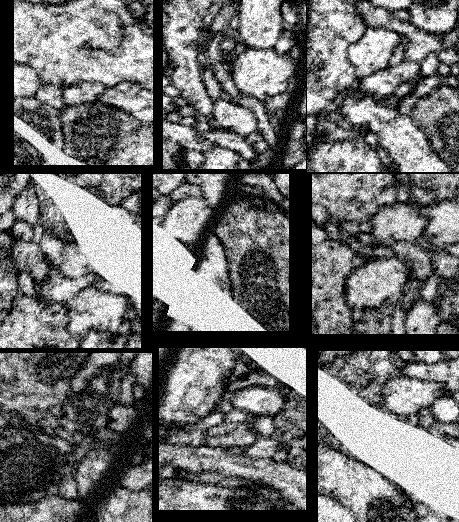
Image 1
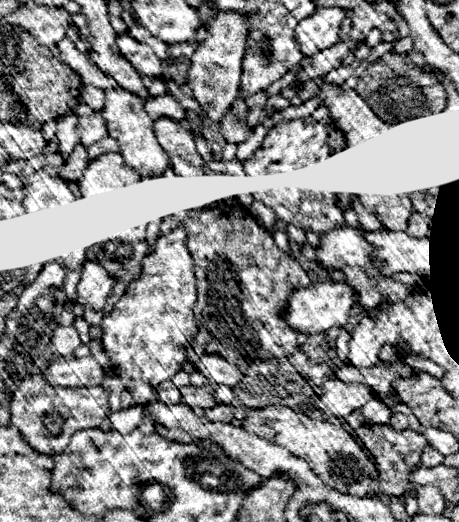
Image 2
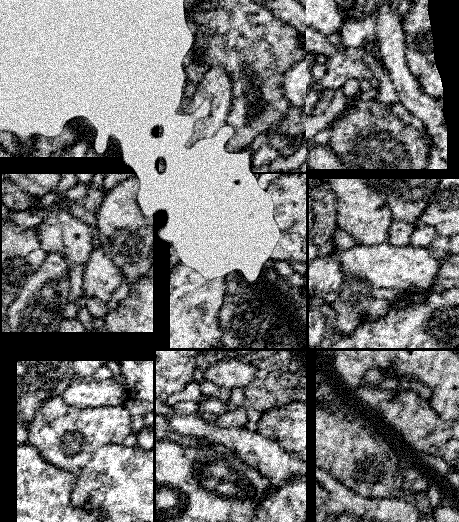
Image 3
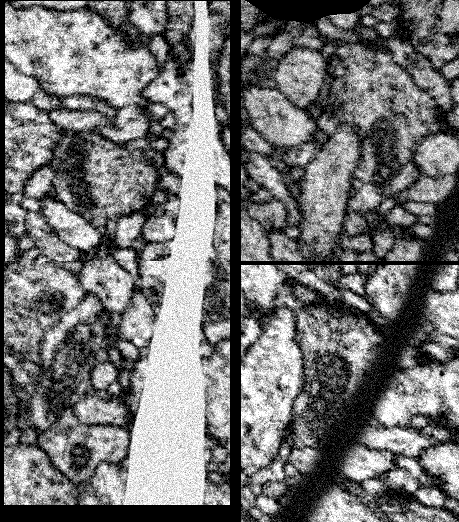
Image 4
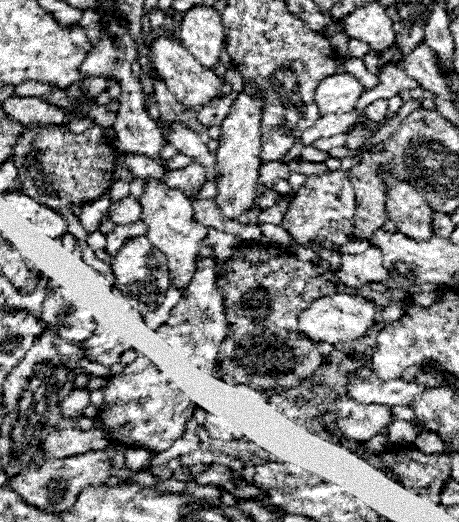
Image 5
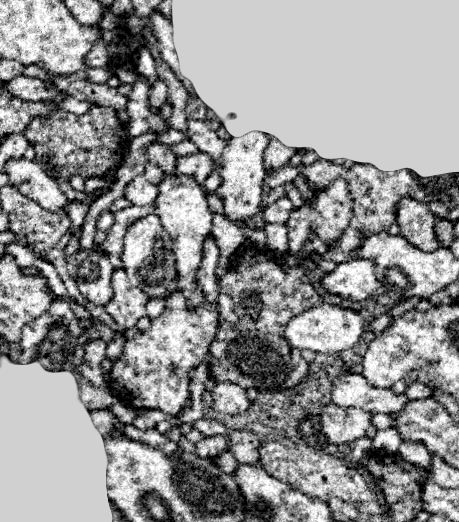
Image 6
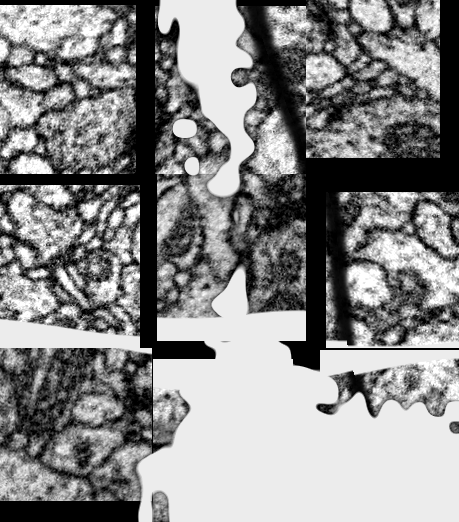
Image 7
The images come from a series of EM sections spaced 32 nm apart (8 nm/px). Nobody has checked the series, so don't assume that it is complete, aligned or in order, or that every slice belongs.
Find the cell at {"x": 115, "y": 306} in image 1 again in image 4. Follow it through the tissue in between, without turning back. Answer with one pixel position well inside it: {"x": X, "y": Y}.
{"x": 114, "y": 287}

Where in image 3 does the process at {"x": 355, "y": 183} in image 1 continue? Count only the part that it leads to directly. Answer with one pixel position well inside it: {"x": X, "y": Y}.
{"x": 287, "y": 224}

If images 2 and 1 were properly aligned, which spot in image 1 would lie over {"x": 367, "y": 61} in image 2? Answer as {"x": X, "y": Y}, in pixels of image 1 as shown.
{"x": 422, "y": 90}

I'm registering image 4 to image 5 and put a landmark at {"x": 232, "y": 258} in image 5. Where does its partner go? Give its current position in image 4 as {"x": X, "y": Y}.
{"x": 313, "y": 316}

